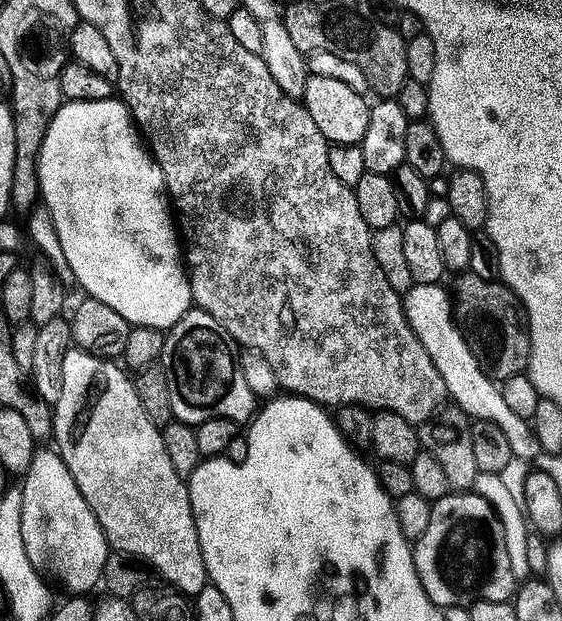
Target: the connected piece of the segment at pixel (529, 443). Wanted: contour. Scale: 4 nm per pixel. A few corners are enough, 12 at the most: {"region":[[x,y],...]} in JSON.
{"region":[[415,285],[406,316],[447,396],[496,425],[515,460],[543,454],[476,361],[442,285]]}

